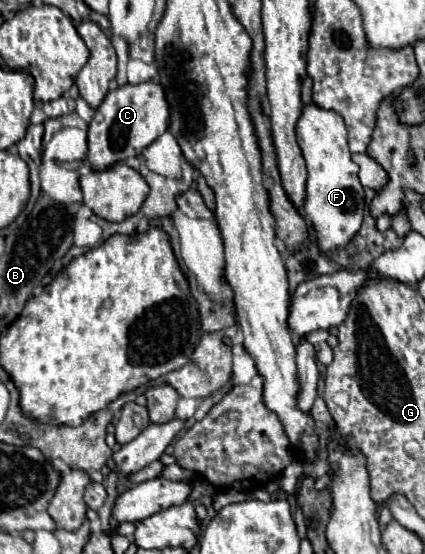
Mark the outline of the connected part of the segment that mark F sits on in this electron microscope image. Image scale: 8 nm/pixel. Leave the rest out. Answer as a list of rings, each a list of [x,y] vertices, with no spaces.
[[[309,103],[301,111],[295,133],[309,173],[307,201],[301,209],[303,217],[311,219],[321,251],[339,249],[359,231],[365,209],[365,195],[357,177],[359,167],[351,161],[351,151],[347,145],[347,127],[339,113]]]

